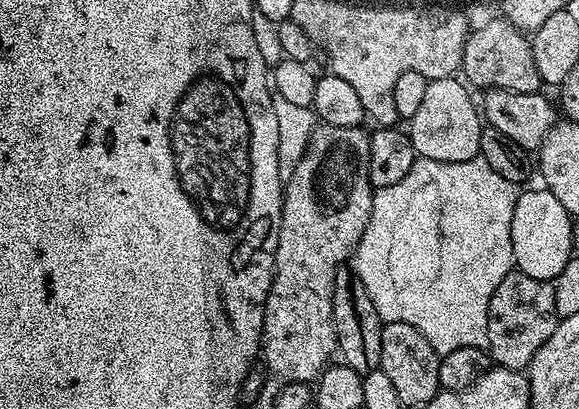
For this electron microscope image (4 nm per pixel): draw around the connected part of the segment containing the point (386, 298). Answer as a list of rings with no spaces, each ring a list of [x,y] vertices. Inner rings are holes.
[[[479,156],[461,162],[443,162],[417,157],[414,168],[398,180],[398,184],[390,184],[386,188],[376,190],[372,196],[372,211],[366,224],[366,232],[356,246],[354,269],[356,274],[366,284],[366,292],[370,292],[370,300],[374,300],[374,308],[380,313],[384,322],[401,322],[410,324],[410,328],[418,328],[422,336],[441,356],[454,352],[454,348],[484,348],[488,344],[488,309],[490,296],[494,296],[494,288],[502,284],[502,280],[514,269],[511,242],[511,222],[514,220],[515,202],[518,195],[517,183],[498,176],[490,164]]]

